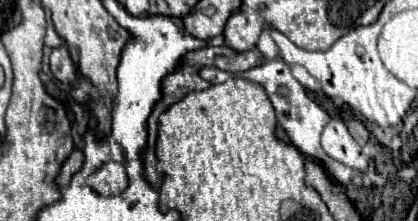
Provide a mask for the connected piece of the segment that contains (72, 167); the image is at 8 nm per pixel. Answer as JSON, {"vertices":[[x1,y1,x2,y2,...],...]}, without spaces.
{"vertices":[[73,151,73,153,65,159,65,163,61,165,61,171,59,171,57,179,55,179,57,187,67,187,67,183,69,183,71,177,81,169,81,165,83,165,83,153,81,153,81,151]]}

